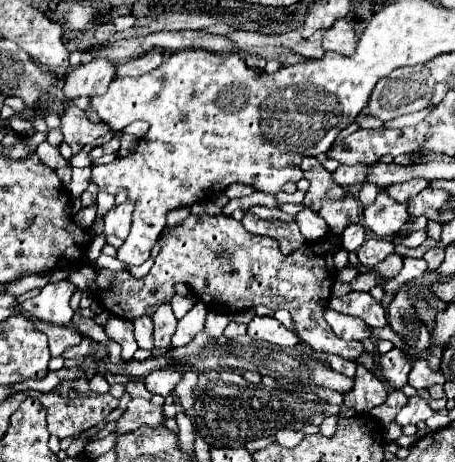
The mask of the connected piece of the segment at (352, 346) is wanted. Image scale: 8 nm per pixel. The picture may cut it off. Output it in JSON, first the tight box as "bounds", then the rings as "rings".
{"bounds":[91,158,363,360],"rings":[[[303,158],[301,170],[303,178],[309,180],[309,190],[305,194],[303,204],[307,208],[313,208],[313,212],[327,222],[327,236],[315,242],[305,242],[301,250],[295,250],[295,254],[283,256],[279,244],[273,238],[249,234],[243,228],[243,224],[231,216],[191,214],[183,222],[179,222],[177,228],[165,230],[160,234],[161,250],[155,258],[151,272],[145,278],[135,280],[129,272],[101,270],[97,280],[91,284],[93,298],[97,298],[103,308],[111,310],[111,314],[129,320],[143,316],[147,306],[157,306],[157,312],[151,318],[155,326],[153,344],[155,348],[169,348],[171,336],[175,334],[177,327],[177,319],[171,310],[171,298],[175,296],[173,286],[177,282],[185,282],[193,288],[195,296],[207,304],[211,312],[235,314],[239,310],[253,308],[259,304],[273,311],[284,309],[291,314],[293,328],[299,334],[299,338],[307,342],[313,350],[337,354],[347,360],[359,358],[363,354],[363,344],[357,340],[345,342],[343,338],[337,338],[323,318],[337,272],[333,256],[341,250],[343,230],[349,224],[359,222],[359,202],[347,188],[337,186],[333,182],[333,176],[315,158]]]}

